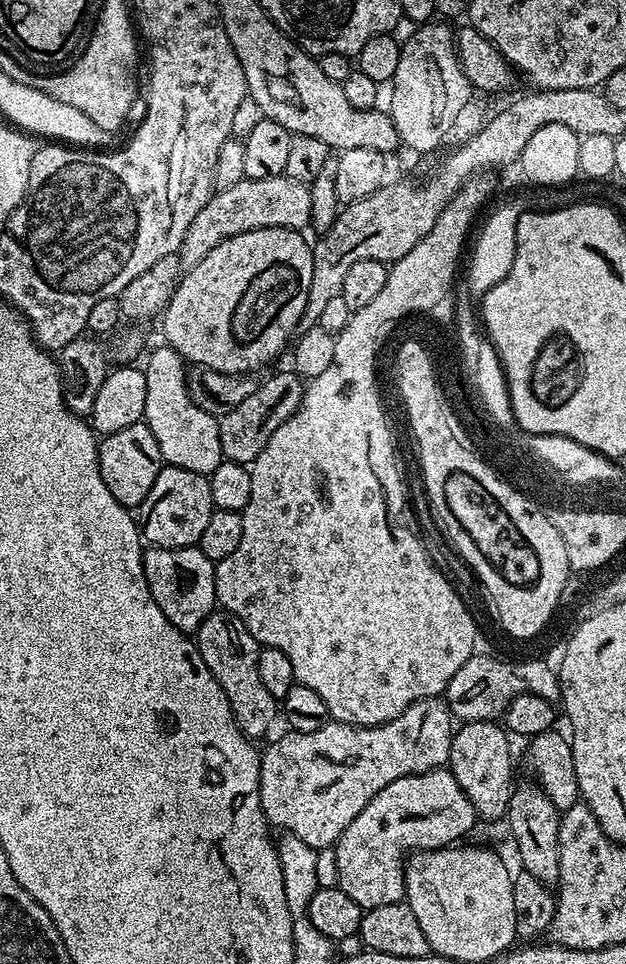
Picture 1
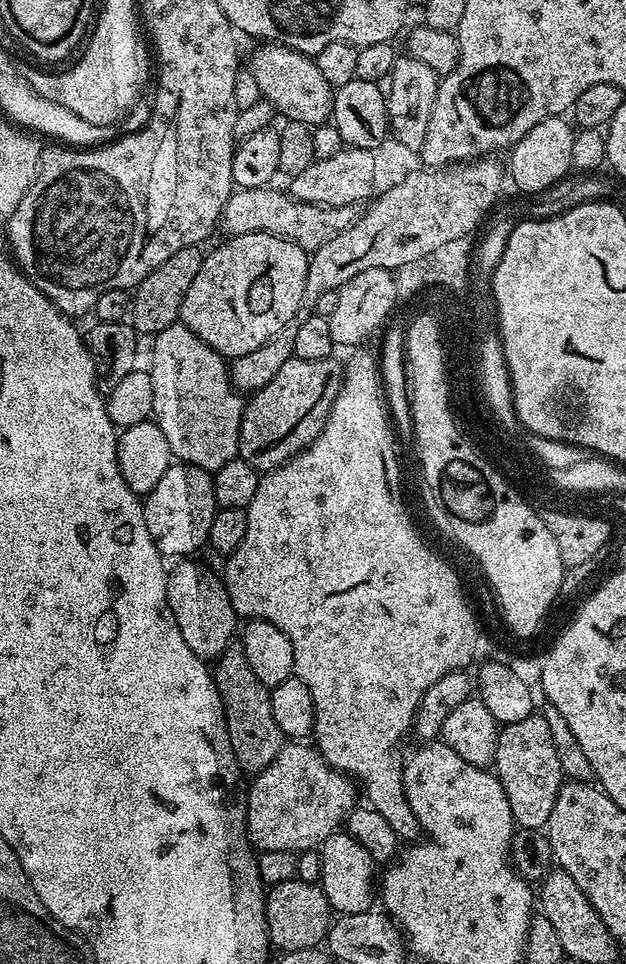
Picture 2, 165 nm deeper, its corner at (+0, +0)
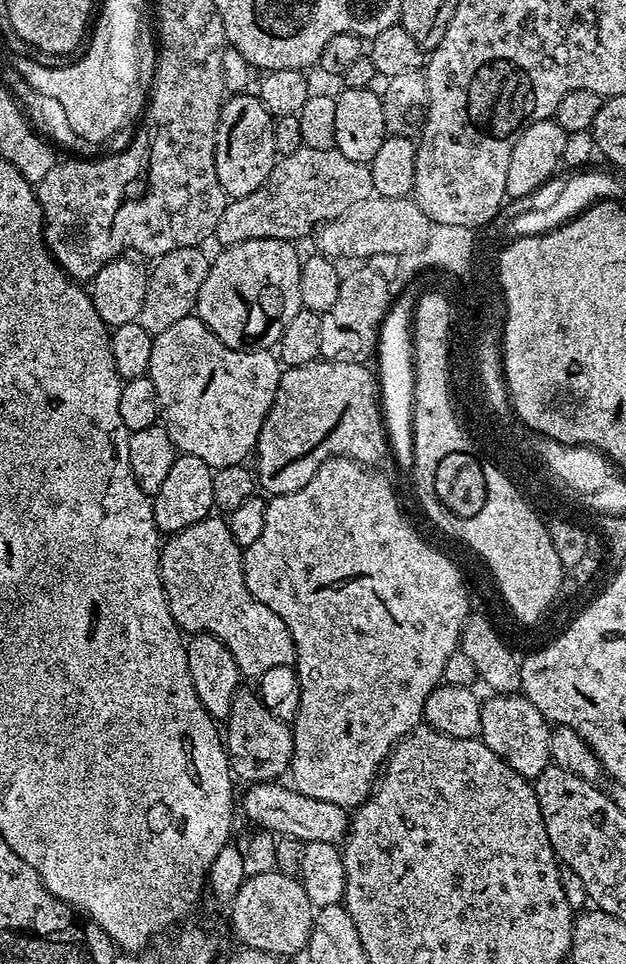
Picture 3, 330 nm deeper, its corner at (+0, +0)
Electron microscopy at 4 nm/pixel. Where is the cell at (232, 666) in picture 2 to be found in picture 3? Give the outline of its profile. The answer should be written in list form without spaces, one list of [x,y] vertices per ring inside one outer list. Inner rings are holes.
[[[248,686],[241,687],[230,702],[230,714],[222,728],[224,750],[228,753],[228,767],[237,781],[248,780],[249,785],[276,782],[289,771],[294,754],[294,738],[289,721],[274,718],[260,701],[259,695]]]

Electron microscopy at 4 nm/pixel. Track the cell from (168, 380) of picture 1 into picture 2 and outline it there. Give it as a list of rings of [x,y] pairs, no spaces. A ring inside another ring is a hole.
[[[182,322],[171,324],[166,330],[155,333],[152,344],[152,381],[154,382],[154,410],[156,425],[166,434],[170,450],[177,461],[193,464],[202,470],[215,473],[226,462],[237,459],[238,430],[246,403],[228,379],[228,364],[225,357],[216,352],[202,338],[198,338]]]

